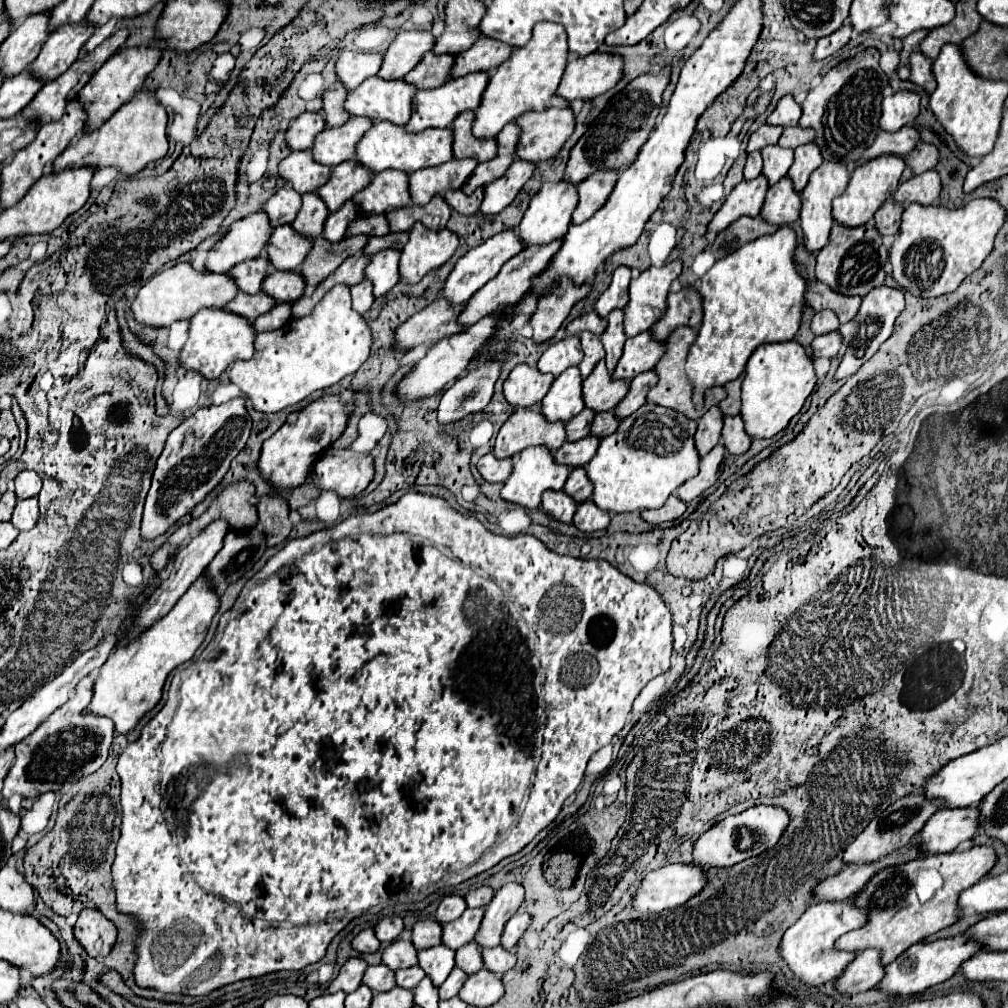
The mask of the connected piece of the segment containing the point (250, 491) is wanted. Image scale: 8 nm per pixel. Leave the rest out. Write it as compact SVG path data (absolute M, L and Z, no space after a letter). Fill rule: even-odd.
M249 481L229 485L209 509L223 511L219 519L225 519L231 529L251 529L257 525L257 499L255 487Z

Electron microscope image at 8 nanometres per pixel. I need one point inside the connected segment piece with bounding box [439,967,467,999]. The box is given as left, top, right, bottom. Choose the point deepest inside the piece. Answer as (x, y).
(455, 981)

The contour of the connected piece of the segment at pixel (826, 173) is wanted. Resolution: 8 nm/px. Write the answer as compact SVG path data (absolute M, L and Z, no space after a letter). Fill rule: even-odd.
M825 161L819 169L815 169L811 173L811 179L809 179L807 187L801 191L801 199L803 199L801 229L803 229L803 235L805 235L805 247L809 251L819 251L823 245L827 245L831 225L833 225L833 207L831 207L831 203L837 195L841 195L845 191L847 181L849 181L849 169L847 169L845 163Z

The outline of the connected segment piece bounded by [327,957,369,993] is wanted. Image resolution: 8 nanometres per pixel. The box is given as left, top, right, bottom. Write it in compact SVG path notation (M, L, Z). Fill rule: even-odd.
M351 957L351 959L341 967L337 979L333 979L333 981L329 983L327 991L329 991L329 993L335 993L335 991L341 991L341 989L343 989L345 993L353 993L353 991L361 985L367 967L369 967L369 965L367 965L361 957Z

